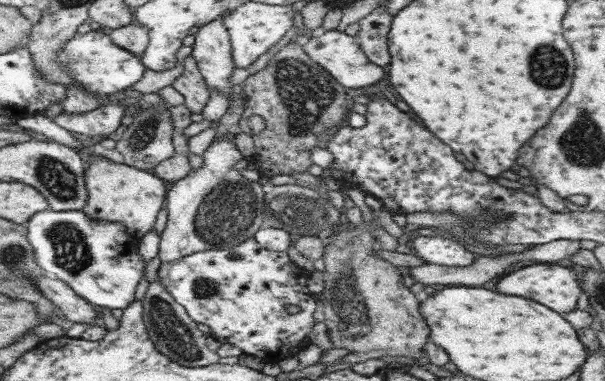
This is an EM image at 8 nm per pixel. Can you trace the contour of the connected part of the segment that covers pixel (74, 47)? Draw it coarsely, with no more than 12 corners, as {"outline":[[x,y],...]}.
{"outline":[[97,28],[77,34],[58,63],[103,96],[148,69]]}

